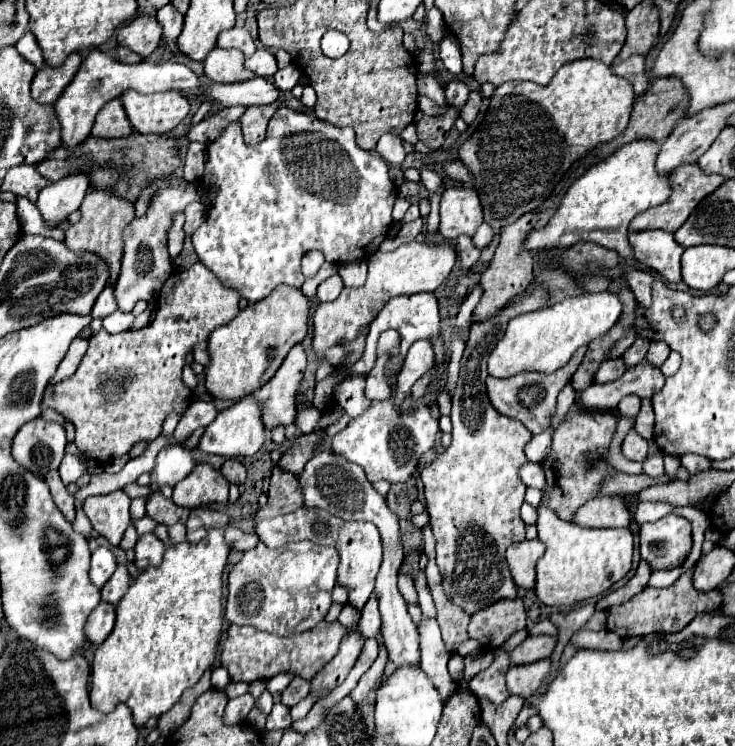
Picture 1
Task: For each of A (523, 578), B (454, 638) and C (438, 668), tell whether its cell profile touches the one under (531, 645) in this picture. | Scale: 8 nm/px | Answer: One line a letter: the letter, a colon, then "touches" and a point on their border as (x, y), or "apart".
A: apart
B: apart
C: apart

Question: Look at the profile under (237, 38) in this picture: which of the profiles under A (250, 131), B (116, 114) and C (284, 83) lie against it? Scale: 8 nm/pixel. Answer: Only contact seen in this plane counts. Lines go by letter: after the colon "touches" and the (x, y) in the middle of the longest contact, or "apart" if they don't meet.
A: apart
B: apart
C: apart

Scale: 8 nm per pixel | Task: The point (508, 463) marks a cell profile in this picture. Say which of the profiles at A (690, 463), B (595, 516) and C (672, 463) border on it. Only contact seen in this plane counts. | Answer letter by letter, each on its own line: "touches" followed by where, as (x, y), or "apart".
A: apart
B: apart
C: apart

